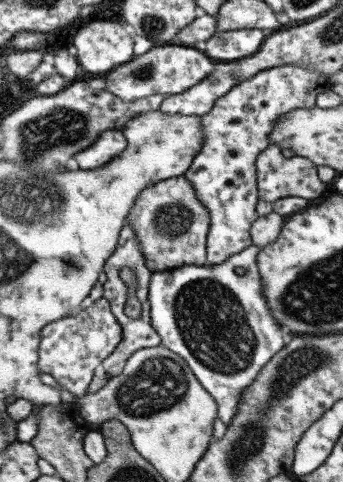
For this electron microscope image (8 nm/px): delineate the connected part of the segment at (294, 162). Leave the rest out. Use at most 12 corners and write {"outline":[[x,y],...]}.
{"outline":[[269,143],[255,161],[258,198],[310,203],[325,184],[309,159]]}

